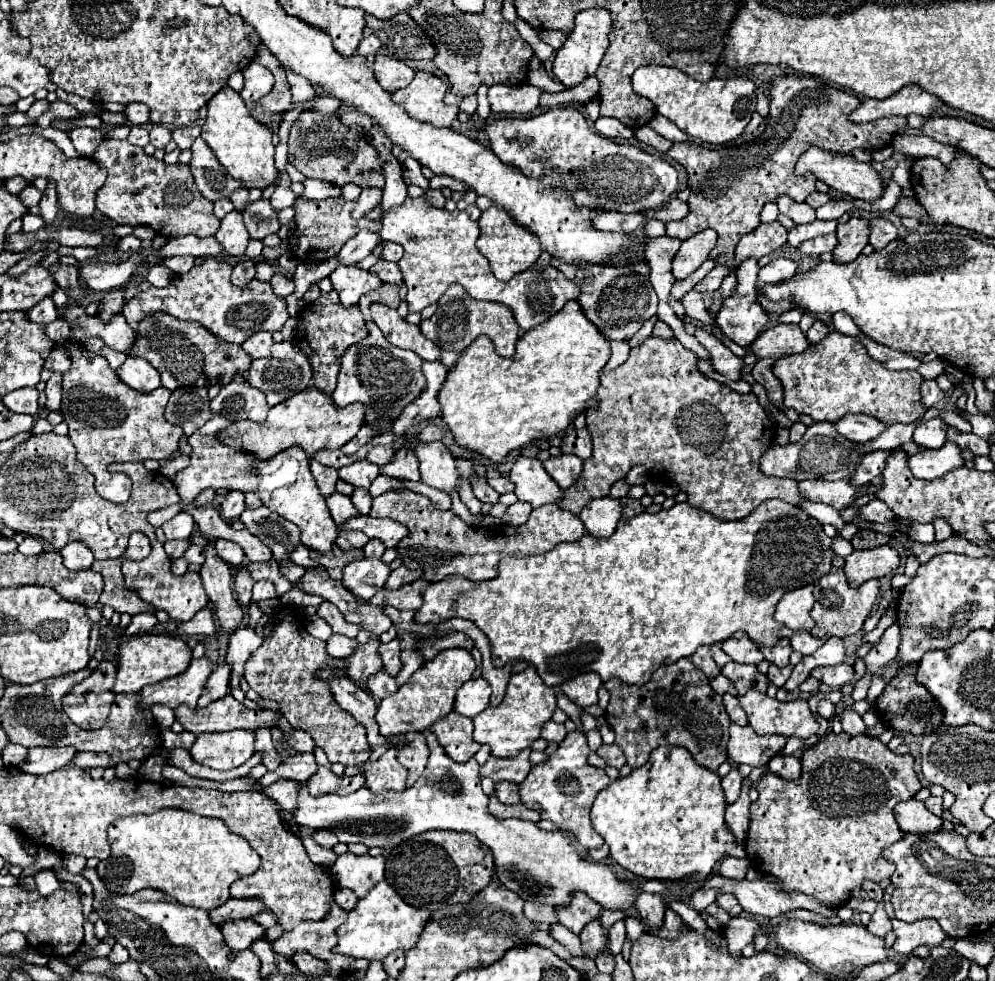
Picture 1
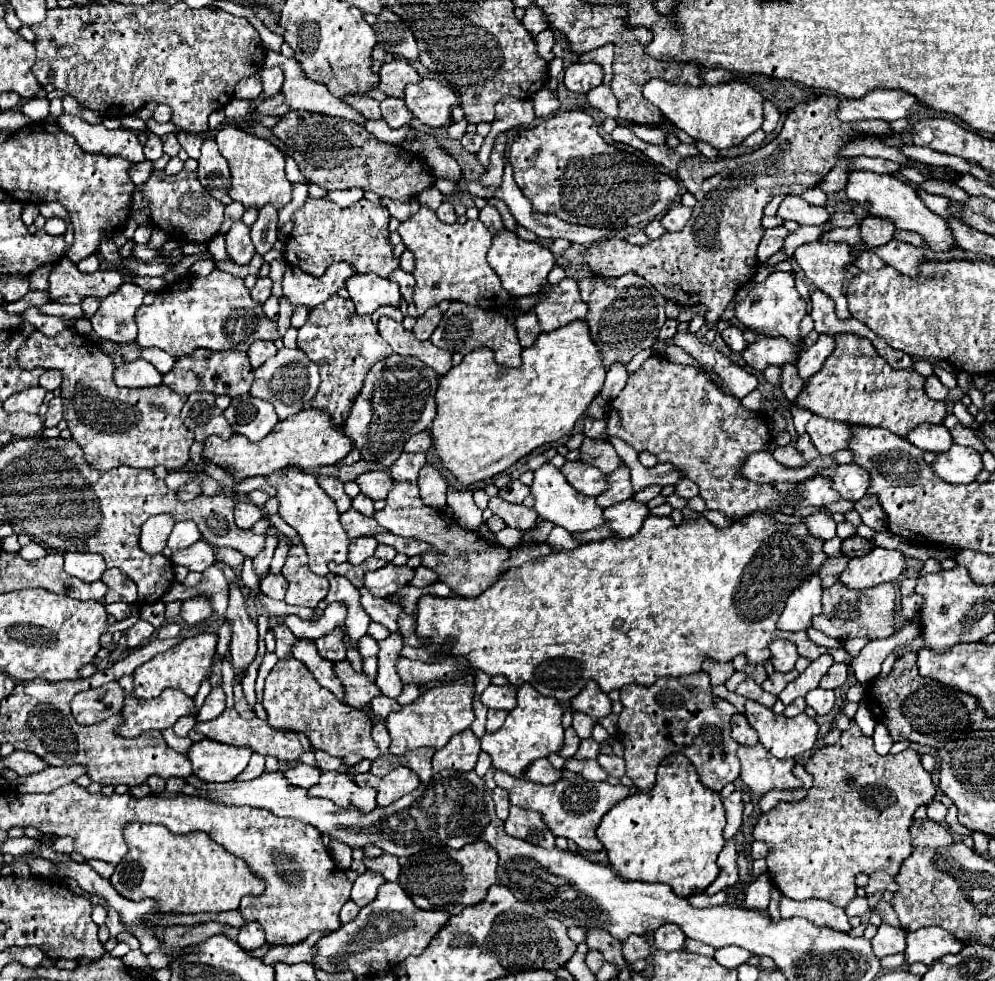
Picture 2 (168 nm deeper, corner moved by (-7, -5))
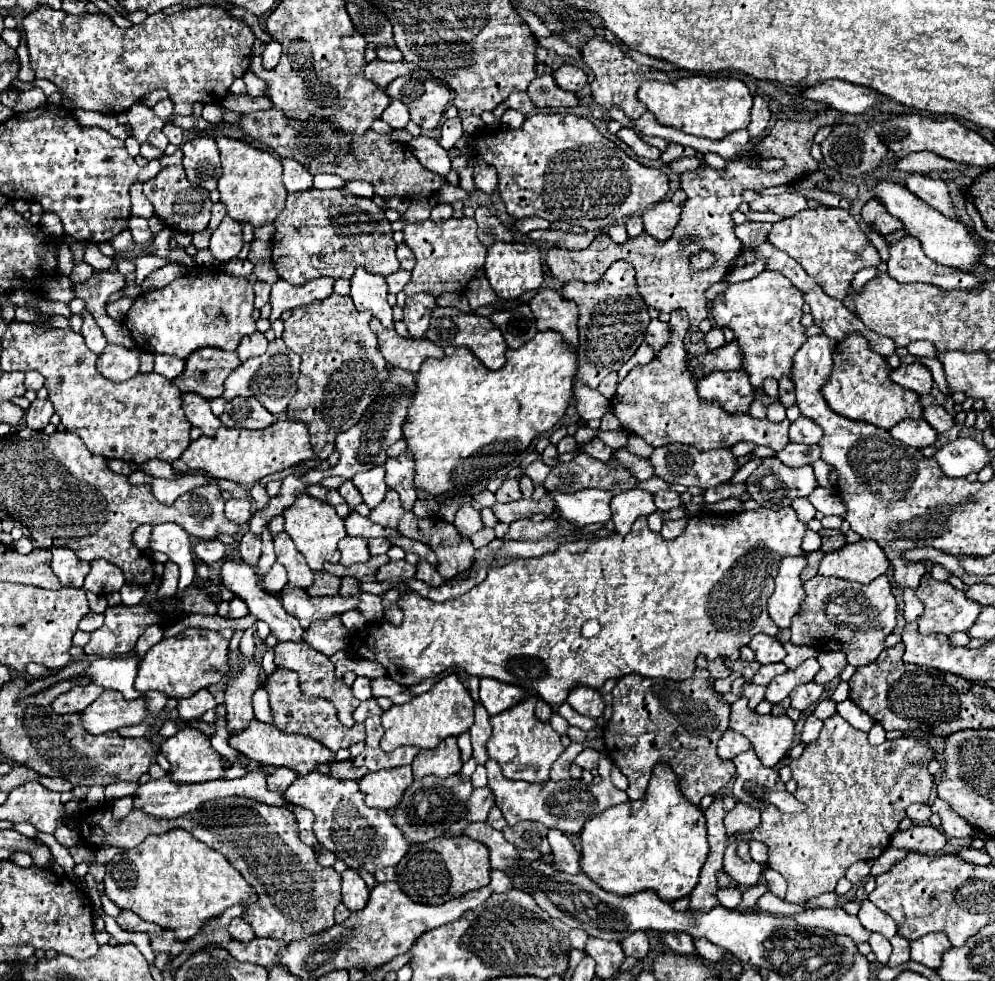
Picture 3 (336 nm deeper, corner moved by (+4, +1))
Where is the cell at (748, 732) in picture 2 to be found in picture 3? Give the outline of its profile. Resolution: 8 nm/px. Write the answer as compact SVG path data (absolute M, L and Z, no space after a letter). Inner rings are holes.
M732 728L724 730L720 740L718 740L718 754L724 760L732 760L736 754L740 754L740 752L744 752L748 748L750 748L748 738L744 738L740 732L734 732Z

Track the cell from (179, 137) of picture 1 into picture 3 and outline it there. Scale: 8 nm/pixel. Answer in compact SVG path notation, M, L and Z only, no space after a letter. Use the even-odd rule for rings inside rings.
M166 124L166 126L162 128L162 132L168 136L170 144L176 144L176 146L180 146L180 144L182 144L182 128L172 126L172 124Z

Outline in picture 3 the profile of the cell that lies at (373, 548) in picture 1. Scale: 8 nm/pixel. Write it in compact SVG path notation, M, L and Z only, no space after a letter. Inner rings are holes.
M372 538L368 540L368 548L370 548L370 554L386 554L390 548L390 542L388 538Z

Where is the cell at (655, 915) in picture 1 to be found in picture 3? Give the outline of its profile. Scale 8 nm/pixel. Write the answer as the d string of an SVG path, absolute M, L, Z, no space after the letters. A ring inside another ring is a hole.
M662 932L660 938L662 938L664 946L668 946L670 950L674 950L678 954L690 954L690 952L694 952L694 946L692 946L694 940L688 934L668 934L668 932Z

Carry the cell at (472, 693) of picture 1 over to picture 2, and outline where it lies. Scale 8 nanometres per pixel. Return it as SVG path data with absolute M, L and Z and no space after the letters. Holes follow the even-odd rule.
M491 684L481 694L481 702L487 708L511 712L515 708L515 704L517 704L517 688L515 686L493 686Z

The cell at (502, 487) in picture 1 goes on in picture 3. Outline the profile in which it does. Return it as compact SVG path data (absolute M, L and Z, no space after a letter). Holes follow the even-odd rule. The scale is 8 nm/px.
M504 480L502 486L496 490L496 500L498 502L514 502L514 500L520 500L522 494L520 494L520 488L518 488L518 480Z

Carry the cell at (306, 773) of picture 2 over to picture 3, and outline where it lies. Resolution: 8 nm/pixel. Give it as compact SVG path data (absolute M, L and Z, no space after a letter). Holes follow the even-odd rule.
M274 768L272 774L268 776L268 788L270 790L280 790L286 792L286 788L298 778L298 774L290 768Z

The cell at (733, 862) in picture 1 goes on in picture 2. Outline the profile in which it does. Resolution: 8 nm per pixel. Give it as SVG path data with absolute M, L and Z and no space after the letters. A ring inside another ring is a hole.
M767 874L757 876L757 880L745 888L745 908L767 910L770 899L771 880Z

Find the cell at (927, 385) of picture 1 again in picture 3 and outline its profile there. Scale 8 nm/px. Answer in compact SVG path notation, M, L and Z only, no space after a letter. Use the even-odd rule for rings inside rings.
M906 364L900 366L896 370L892 370L890 374L892 380L896 380L896 384L906 386L908 390L916 392L916 394L930 394L932 390L932 374L924 364Z

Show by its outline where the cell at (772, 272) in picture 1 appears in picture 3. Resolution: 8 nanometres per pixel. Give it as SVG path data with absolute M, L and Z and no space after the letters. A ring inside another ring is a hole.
M760 272L756 278L730 284L722 294L712 300L712 318L720 328L732 328L736 342L744 346L744 370L750 376L754 388L760 388L764 378L790 376L792 358L796 350L806 342L804 328L800 326L802 318L802 294L776 272Z

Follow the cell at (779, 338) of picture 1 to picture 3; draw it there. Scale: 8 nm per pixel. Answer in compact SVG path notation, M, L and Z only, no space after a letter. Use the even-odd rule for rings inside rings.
M736 340L724 344L722 348L718 350L712 350L704 356L692 356L692 360L688 358L688 366L690 366L690 372L694 378L698 378L700 374L706 374L706 372L712 372L712 370L740 370L742 368L742 350L738 346ZM696 364L702 364L702 368L698 370Z

